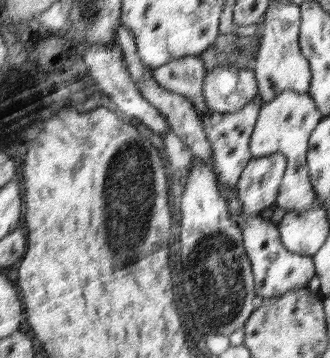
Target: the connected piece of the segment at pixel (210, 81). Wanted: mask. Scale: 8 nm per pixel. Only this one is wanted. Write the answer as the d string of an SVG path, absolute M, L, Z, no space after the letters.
M219 66L206 73L203 96L209 110L233 114L243 108L249 94L235 94L239 71L234 66Z

